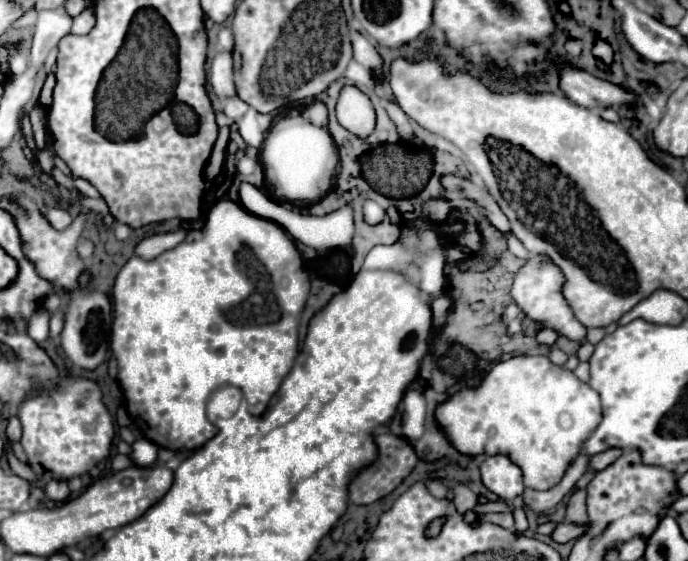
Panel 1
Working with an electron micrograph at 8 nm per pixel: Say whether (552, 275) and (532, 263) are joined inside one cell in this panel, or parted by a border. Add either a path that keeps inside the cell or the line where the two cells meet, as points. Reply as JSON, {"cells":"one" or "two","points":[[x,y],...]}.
{"cells":"one","points":[[538,275]]}

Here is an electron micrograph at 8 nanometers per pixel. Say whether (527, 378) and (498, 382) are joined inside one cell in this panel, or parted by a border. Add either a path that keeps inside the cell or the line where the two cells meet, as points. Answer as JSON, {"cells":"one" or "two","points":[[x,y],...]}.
{"cells":"one","points":[[512,386]]}

